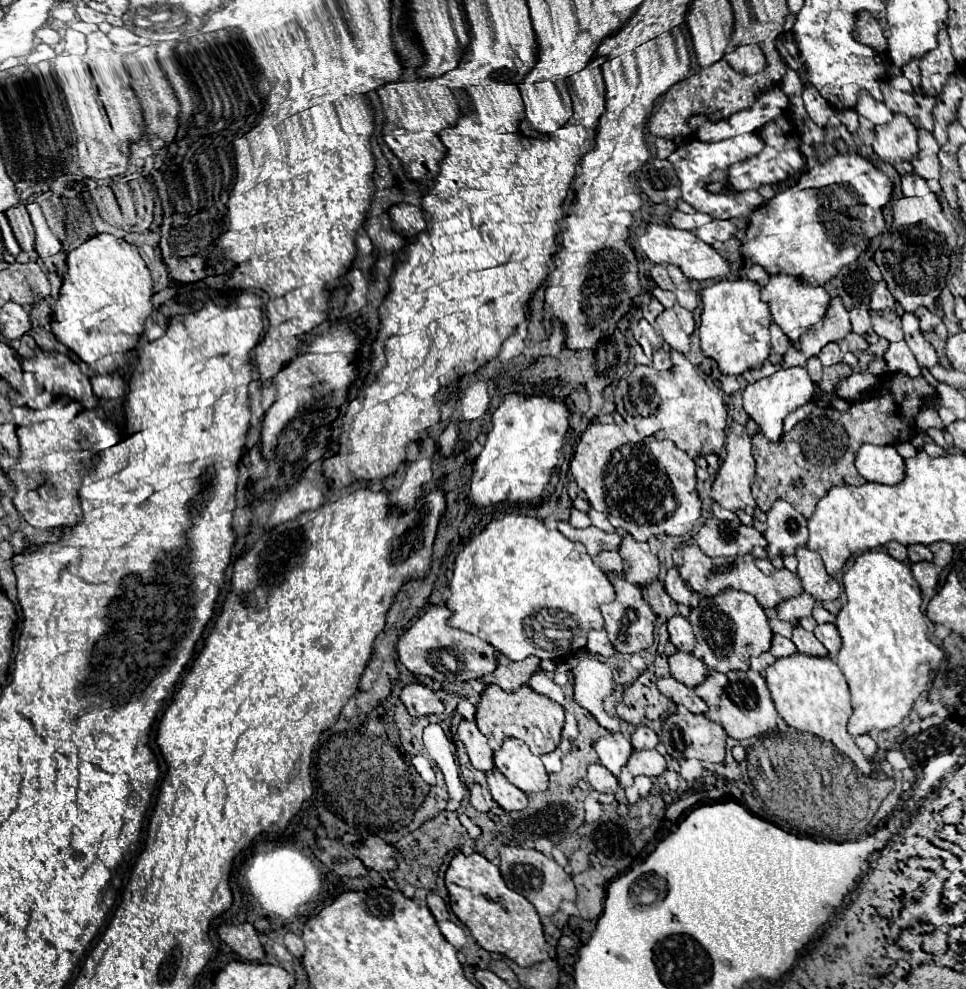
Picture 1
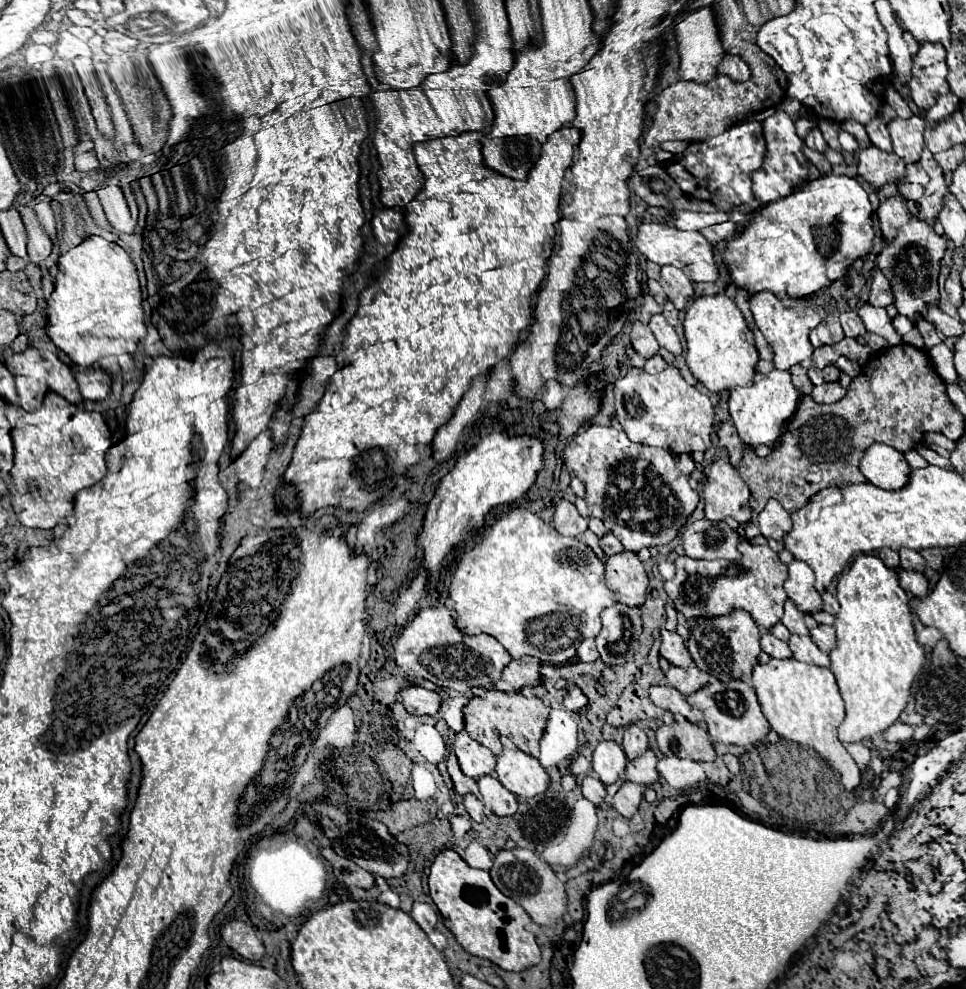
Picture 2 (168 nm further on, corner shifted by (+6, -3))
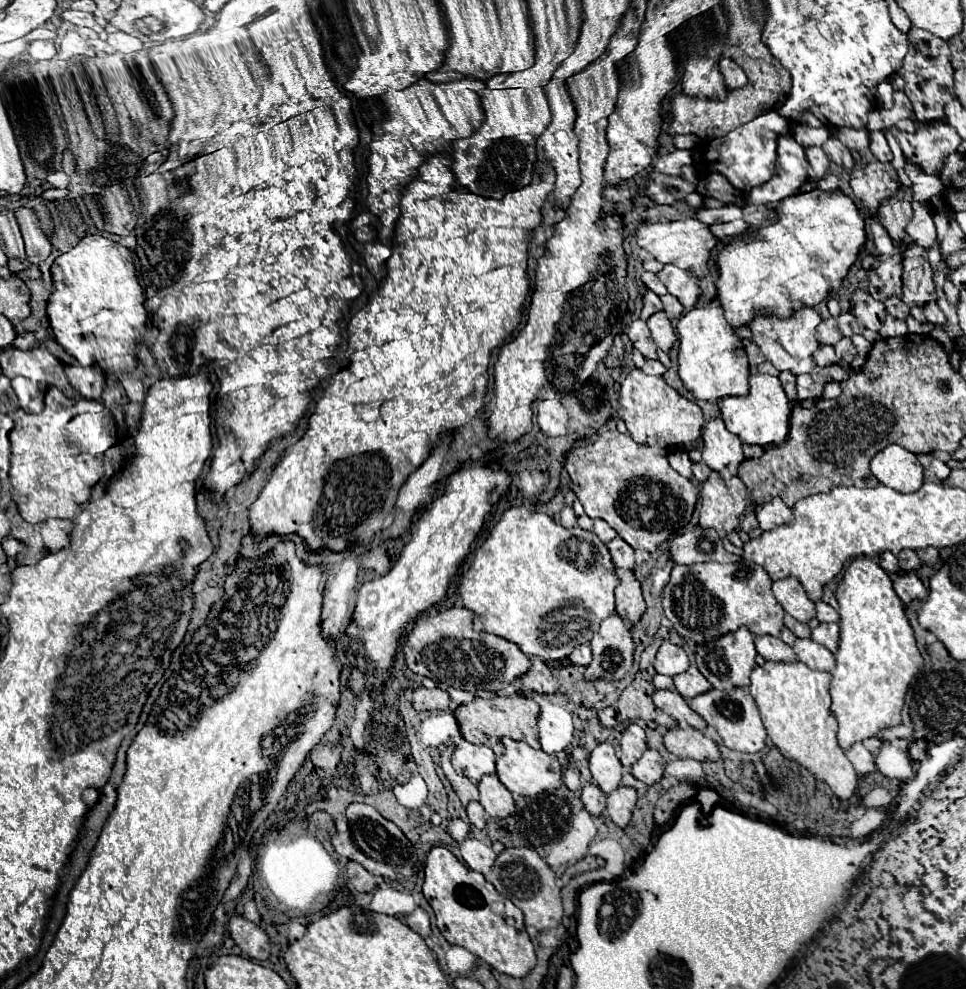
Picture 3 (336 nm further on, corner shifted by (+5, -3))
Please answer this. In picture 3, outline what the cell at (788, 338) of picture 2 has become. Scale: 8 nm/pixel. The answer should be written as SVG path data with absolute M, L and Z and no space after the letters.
M803 307L803 309L795 311L785 321L781 321L777 317L755 317L751 321L749 329L753 333L753 341L763 351L767 361L773 363L775 369L791 371L793 375L801 375L811 373L816 367L815 362L811 359L811 355L819 347L819 343L815 339L815 327L819 323L821 323L821 317L817 315L817 311L811 309L811 307Z

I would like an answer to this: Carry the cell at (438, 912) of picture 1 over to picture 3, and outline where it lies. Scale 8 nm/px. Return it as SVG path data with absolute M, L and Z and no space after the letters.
M417 907L411 915L407 915L405 923L407 923L415 933L419 933L421 937L427 937L427 935L431 933L431 927L429 927L429 915L427 915L421 907Z

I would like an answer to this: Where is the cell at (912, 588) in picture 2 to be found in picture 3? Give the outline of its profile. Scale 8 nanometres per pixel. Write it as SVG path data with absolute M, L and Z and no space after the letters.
M913 571L899 573L893 581L893 589L905 605L915 601L915 599L921 599L921 601L927 599L927 589L923 587L923 583L919 581L919 577Z

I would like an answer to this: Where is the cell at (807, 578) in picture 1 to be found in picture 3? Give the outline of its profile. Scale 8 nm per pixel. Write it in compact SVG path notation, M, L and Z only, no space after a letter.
M779 579L773 583L773 595L789 613L801 623L807 623L809 619L815 617L815 603L805 595L805 589L797 579Z

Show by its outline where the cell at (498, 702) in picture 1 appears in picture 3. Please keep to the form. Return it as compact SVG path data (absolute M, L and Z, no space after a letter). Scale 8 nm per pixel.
M513 695L513 697L493 697L493 699L481 699L475 697L473 701L459 705L455 711L455 719L459 723L459 729L463 737L469 743L485 745L493 749L495 757L503 755L503 737L511 737L515 741L527 741L533 749L539 747L539 733L537 733L537 717L539 717L539 705L525 697L525 695Z

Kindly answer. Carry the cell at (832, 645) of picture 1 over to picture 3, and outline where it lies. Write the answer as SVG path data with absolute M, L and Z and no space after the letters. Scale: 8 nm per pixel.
M821 623L817 629L811 631L811 639L823 647L827 647L831 653L839 647L839 625L837 623Z

